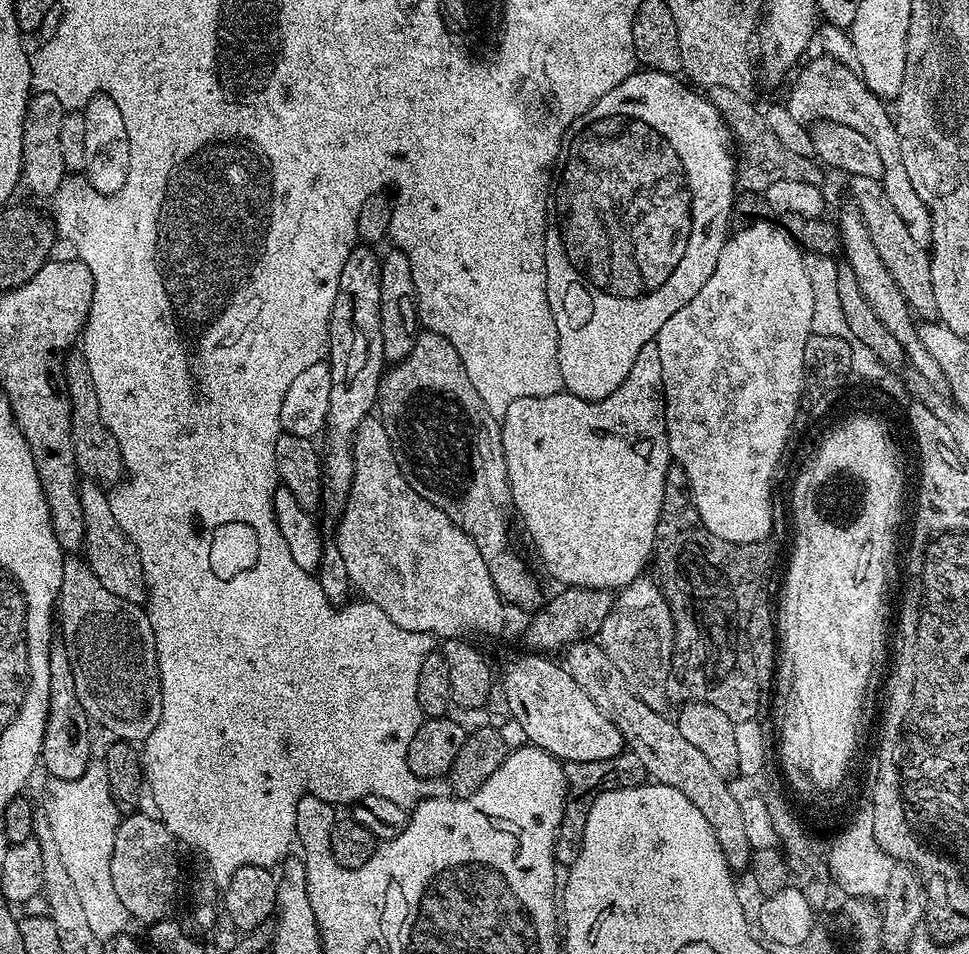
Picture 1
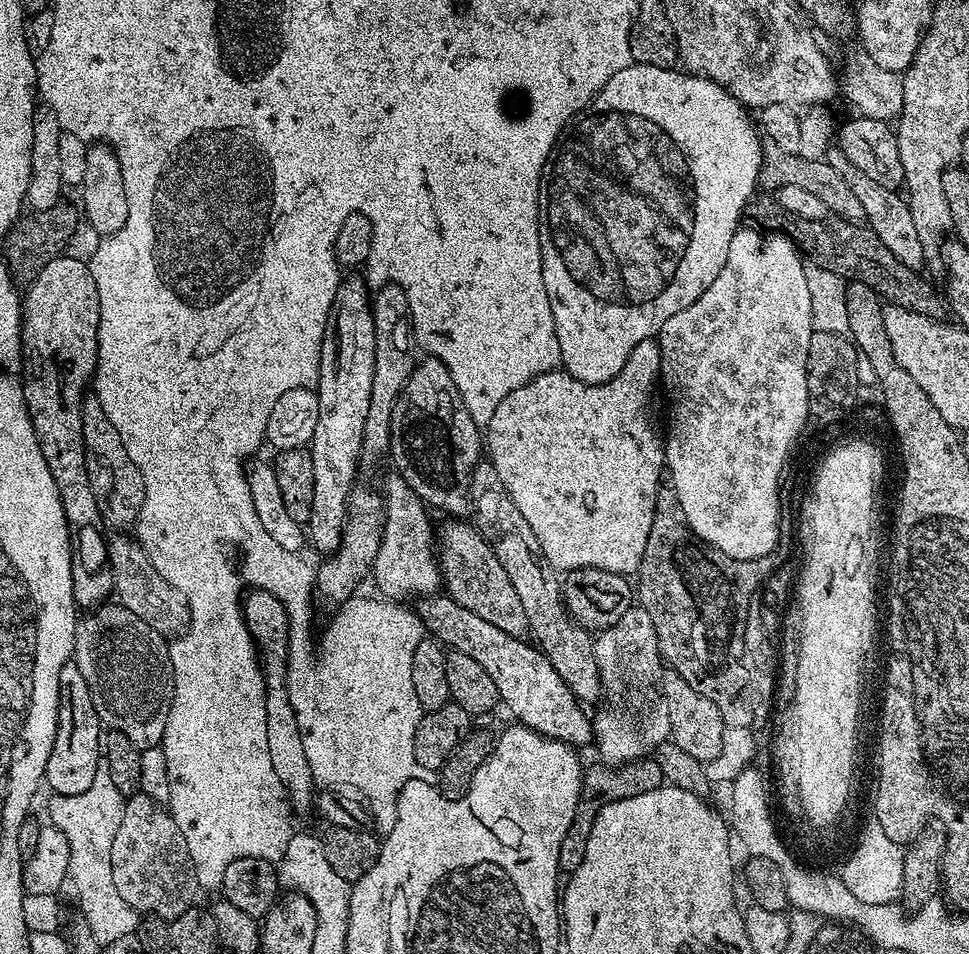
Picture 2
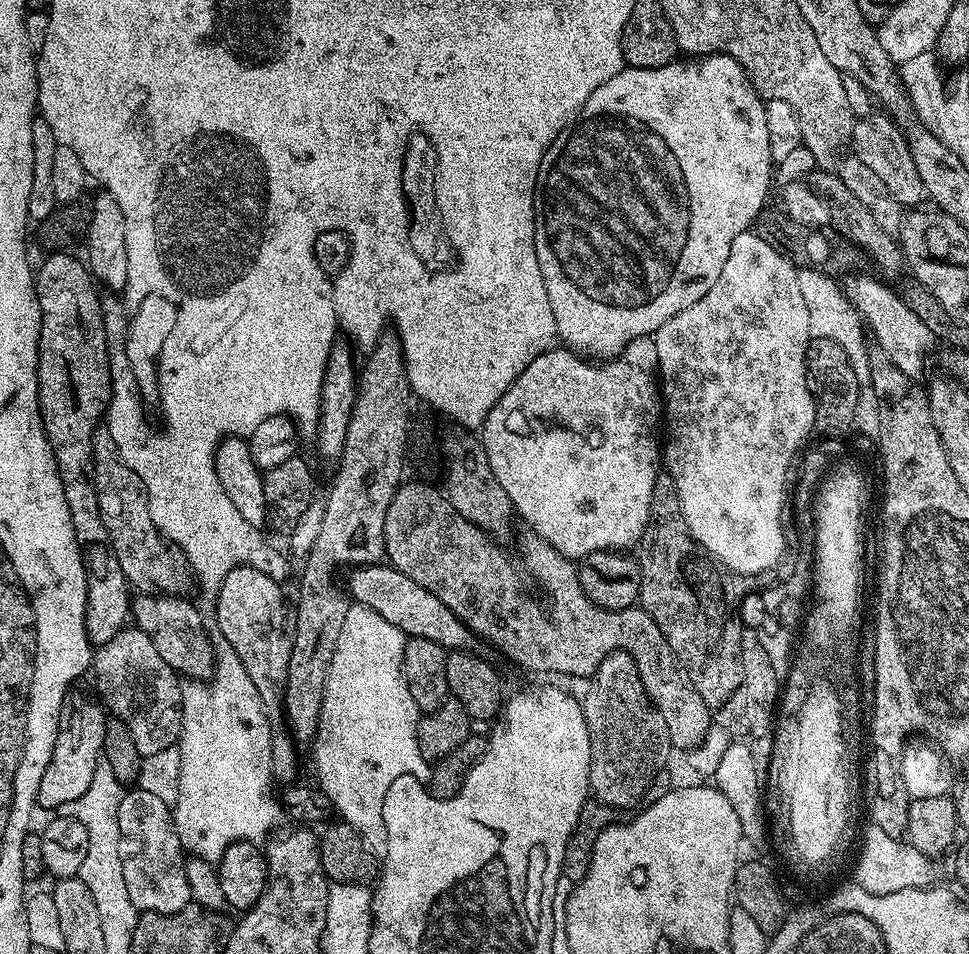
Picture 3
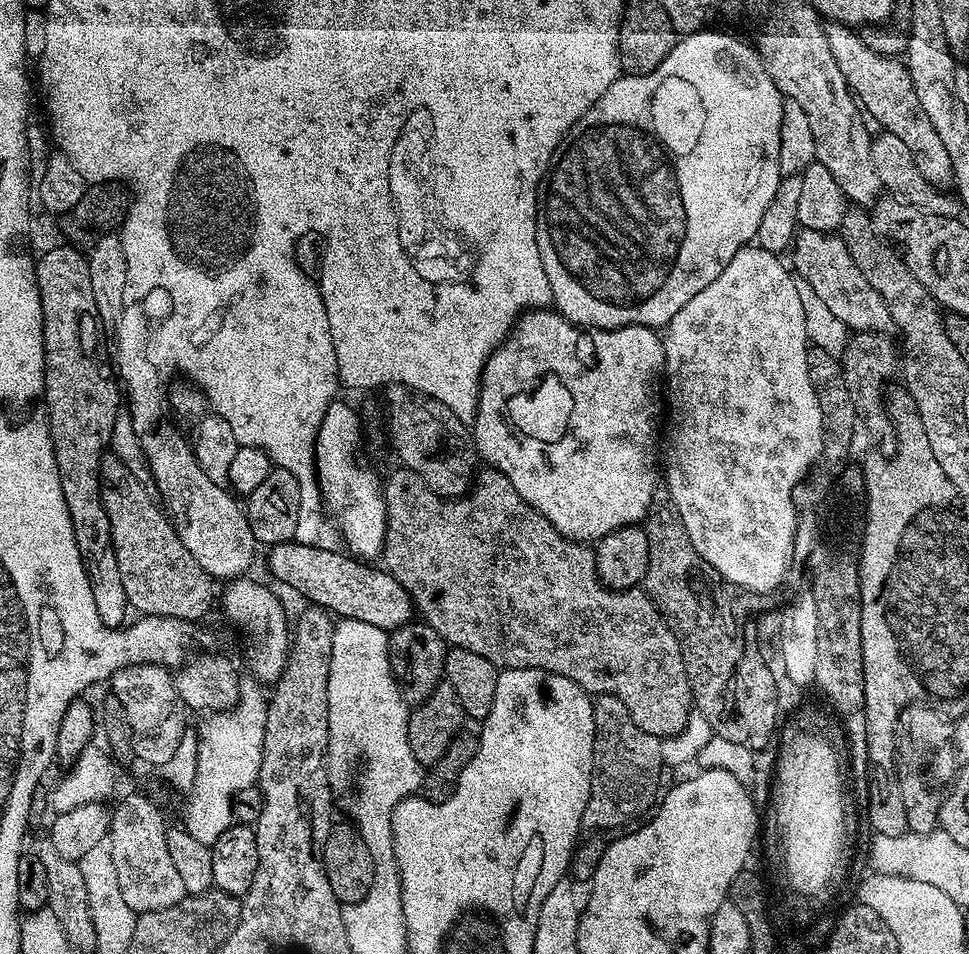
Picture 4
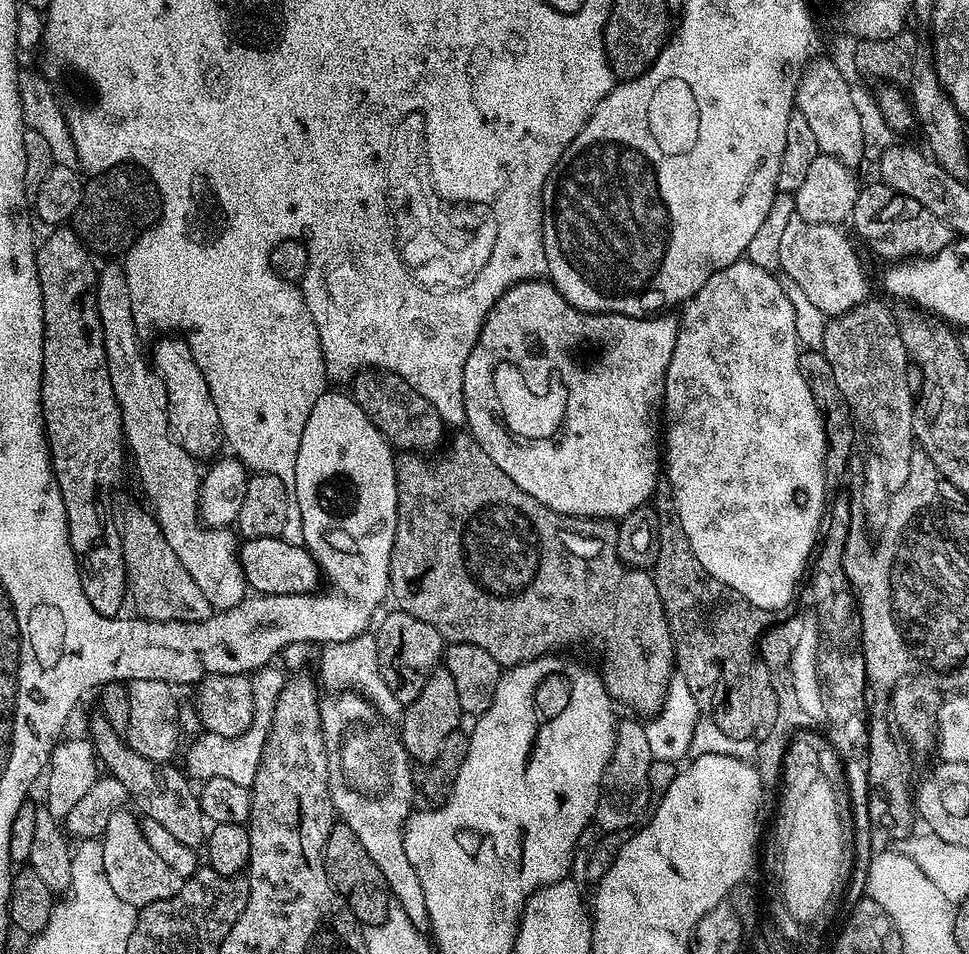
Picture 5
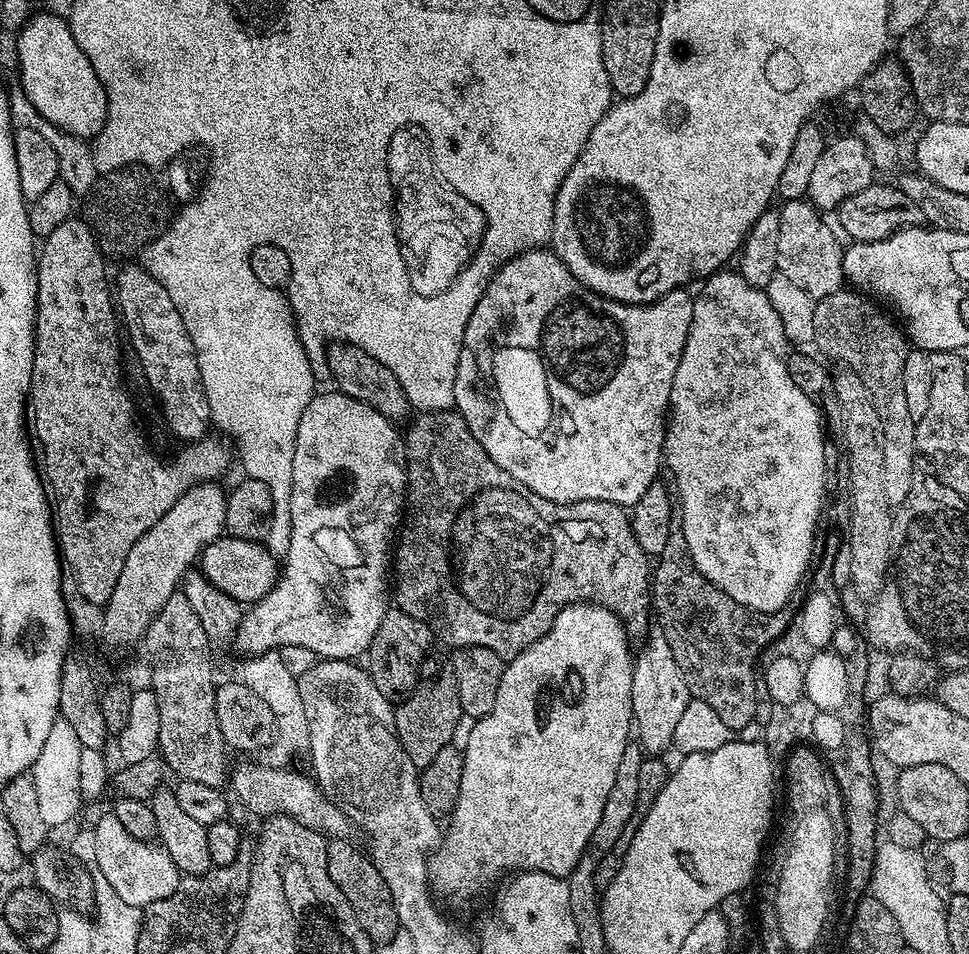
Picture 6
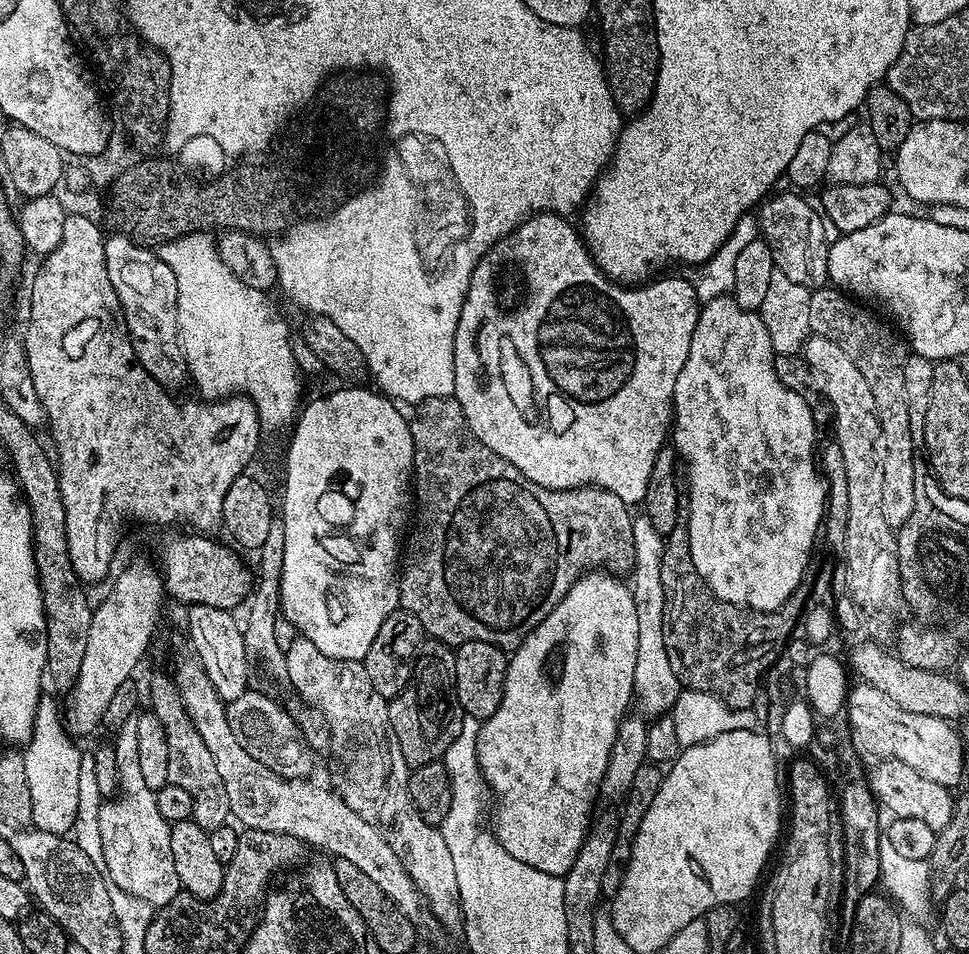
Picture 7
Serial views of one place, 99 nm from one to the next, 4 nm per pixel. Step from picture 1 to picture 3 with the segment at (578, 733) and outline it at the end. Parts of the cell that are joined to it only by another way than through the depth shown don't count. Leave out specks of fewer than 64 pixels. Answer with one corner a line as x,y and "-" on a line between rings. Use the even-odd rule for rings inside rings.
387,562
378,564
361,564
359,568
347,573
346,592
355,603
374,610
374,614
382,614
386,622
398,626
408,638
430,638
430,642
438,642
446,650
468,650
473,647
472,631
462,623
455,614
426,586
418,586
414,578
406,578
397,568

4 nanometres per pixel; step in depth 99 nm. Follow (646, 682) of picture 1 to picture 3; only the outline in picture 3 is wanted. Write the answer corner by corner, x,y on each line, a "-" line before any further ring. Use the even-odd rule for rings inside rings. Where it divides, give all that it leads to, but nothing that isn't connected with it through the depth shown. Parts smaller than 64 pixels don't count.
611,652
597,666
589,684
588,693
582,696
590,734
588,787
591,795
609,809
635,809
654,778
669,767
668,755
674,752
670,730
666,730
666,722
644,695
644,683
628,652

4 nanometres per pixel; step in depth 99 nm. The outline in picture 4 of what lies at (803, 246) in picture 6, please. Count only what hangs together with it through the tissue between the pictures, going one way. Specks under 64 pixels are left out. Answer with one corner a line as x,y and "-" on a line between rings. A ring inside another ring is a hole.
800,228
792,241
791,256
790,264
795,275
801,280
810,282
810,290
814,290
814,294
818,294
818,298
822,298
823,304
848,329
857,332
887,333
893,327
890,310
886,310
886,302
882,302
878,290
874,290
874,286
870,286
870,282
866,282
862,270
858,270
858,266
854,266
854,258
850,258
839,235

